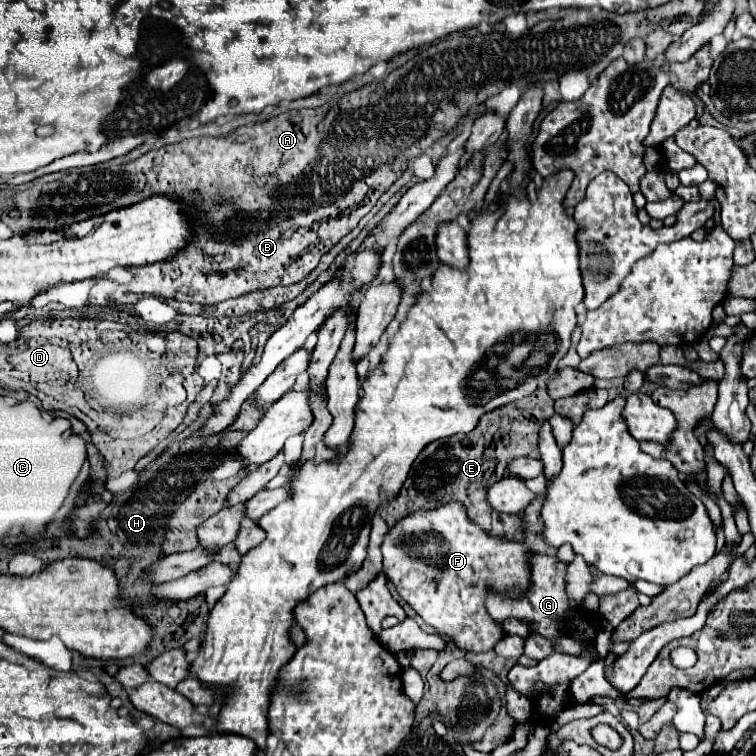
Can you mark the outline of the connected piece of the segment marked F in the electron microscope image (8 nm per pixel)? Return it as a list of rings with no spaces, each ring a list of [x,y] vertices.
[[[453,500],[435,510],[419,510],[403,520],[395,522],[383,538],[383,572],[397,588],[403,602],[407,602],[425,624],[433,626],[437,634],[449,638],[459,650],[471,654],[485,654],[503,638],[503,628],[491,620],[485,600],[489,592],[501,594],[503,598],[523,598],[527,588],[531,588],[531,554],[525,550],[525,542],[509,540],[505,536],[491,536],[479,524],[467,516],[467,508]]]

